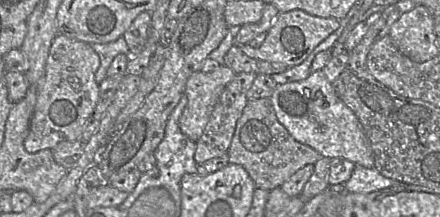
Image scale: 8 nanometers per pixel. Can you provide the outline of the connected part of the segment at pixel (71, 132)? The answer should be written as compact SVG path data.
M58 34L49 49L45 77L30 120L24 148L29 153L52 150L63 141L81 141L87 121L99 99L99 83L95 74L99 55L90 44Z

